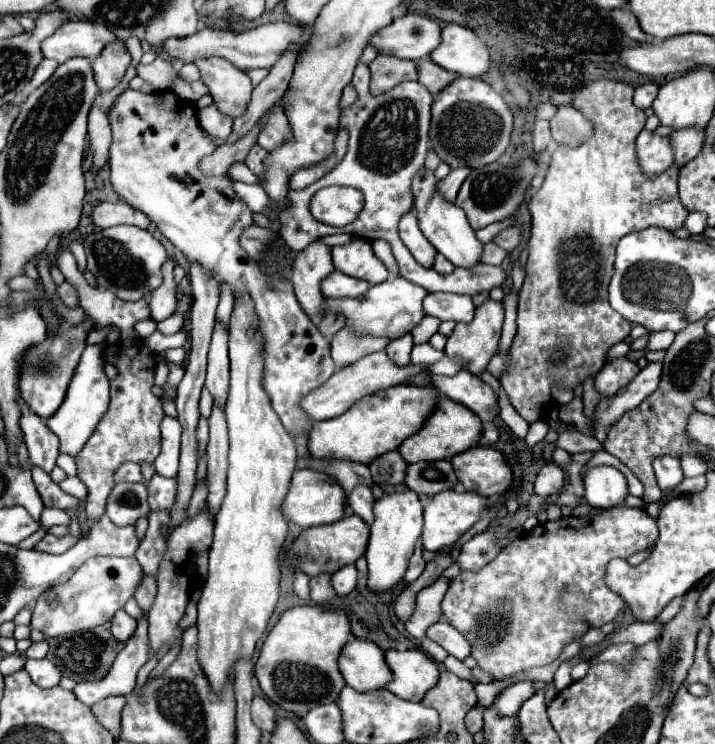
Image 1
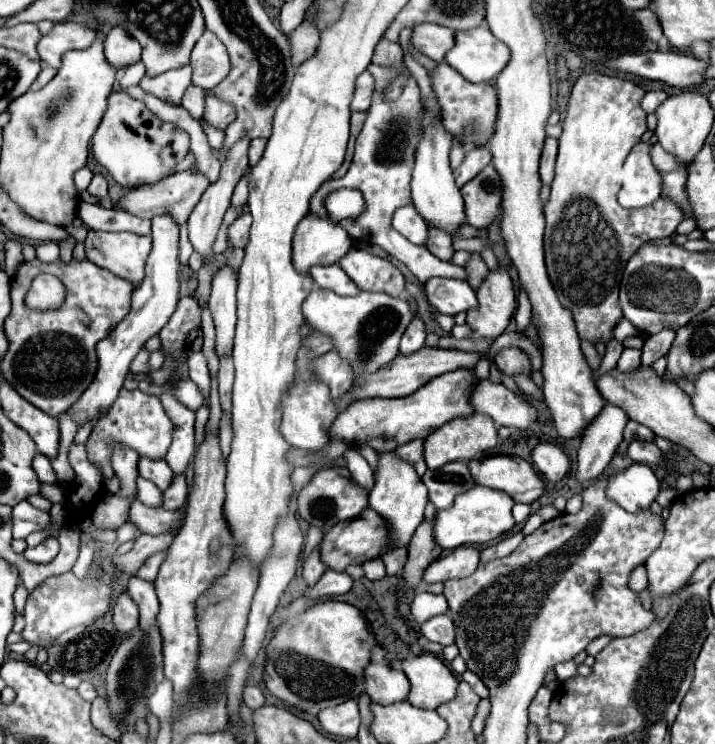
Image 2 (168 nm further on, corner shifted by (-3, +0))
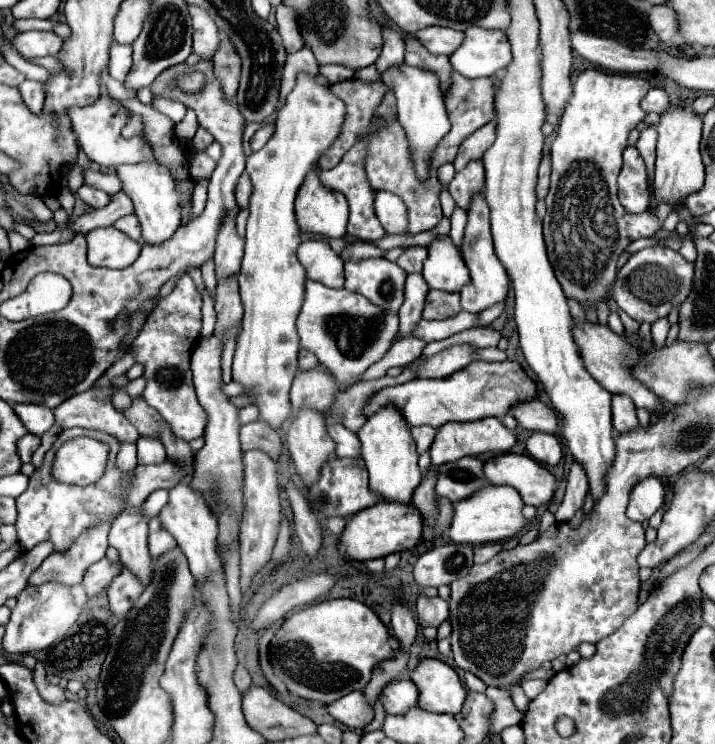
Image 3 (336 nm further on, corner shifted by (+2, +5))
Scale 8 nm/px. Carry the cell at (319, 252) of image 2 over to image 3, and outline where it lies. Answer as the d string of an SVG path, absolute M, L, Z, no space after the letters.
M313 168L295 200L295 214L301 232L315 232L341 238L347 226L349 206L341 192L327 188L319 180L319 168Z

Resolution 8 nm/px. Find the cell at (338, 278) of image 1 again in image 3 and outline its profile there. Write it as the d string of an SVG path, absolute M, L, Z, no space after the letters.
M303 240L297 250L299 262L305 268L307 278L321 282L329 288L343 288L343 260L323 240Z

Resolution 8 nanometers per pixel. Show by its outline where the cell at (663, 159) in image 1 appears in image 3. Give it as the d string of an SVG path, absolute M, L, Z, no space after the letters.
M633 146L623 152L623 168L619 174L619 200L623 208L631 214L639 214L649 208L651 196L645 162Z

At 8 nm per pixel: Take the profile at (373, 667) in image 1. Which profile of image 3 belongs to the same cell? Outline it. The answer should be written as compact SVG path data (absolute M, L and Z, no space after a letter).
M399 680L383 690L381 700L387 714L403 714L409 712L413 706L417 706L419 690L411 680Z

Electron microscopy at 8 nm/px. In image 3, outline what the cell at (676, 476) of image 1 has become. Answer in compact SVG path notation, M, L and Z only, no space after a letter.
M613 394L611 406L613 406L613 426L617 432L625 432L625 430L639 426L639 420L635 414L635 404L631 404L629 396Z

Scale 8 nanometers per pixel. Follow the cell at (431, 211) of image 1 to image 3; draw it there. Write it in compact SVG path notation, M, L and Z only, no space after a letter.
M399 64L395 68L387 68L387 72L381 74L381 80L385 86L393 90L393 96L397 100L399 122L405 128L407 138L411 142L415 170L421 178L425 178L429 174L429 158L431 158L431 152L435 150L435 144L449 132L449 118L445 112L439 78L431 70L411 68L409 64Z

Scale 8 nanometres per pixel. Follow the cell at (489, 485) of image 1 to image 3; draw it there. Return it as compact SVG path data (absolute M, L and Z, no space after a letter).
M501 454L485 464L485 476L491 484L515 488L529 506L547 504L555 494L555 476L525 454Z

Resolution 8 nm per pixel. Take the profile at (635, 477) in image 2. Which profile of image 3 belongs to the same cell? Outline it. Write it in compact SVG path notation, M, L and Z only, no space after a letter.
M649 476L649 478L641 480L633 488L631 500L629 500L629 508L627 508L627 516L631 520L635 520L635 522L645 522L663 504L665 504L665 486L661 484L659 478Z

